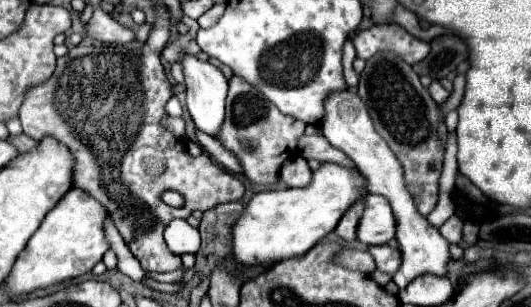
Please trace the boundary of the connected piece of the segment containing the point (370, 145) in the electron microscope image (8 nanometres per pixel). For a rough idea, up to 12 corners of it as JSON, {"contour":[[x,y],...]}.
{"contour":[[357,94],[325,100],[323,136],[397,222],[399,288],[447,276],[451,242],[417,212],[403,166]]}

